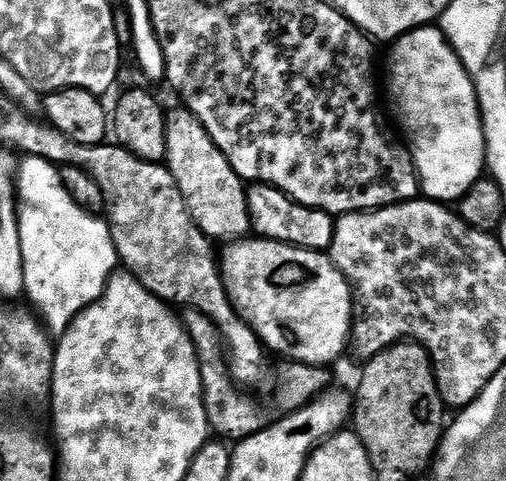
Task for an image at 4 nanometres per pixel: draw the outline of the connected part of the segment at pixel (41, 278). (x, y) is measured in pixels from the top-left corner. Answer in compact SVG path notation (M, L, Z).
M62 179L58 184L53 184L51 188L53 188L53 192L45 194L45 190L37 188L37 184L35 184L35 194L31 194L31 198L27 198L25 194L20 194L17 192L17 220L20 234L20 251L22 253L24 293L26 294L26 297L29 296L31 300L29 302L34 306L34 309L38 312L38 315L42 318L46 329L52 333L60 334L69 327L69 324L79 313L82 312L82 310L93 304L99 299L99 297L102 296L102 292L105 289L105 284L110 276L112 276L116 271L119 261L117 258L117 247L114 244L113 234L108 223L102 217L99 219L95 216L81 216L81 210L78 204L69 194L67 190L68 187L66 187Z

